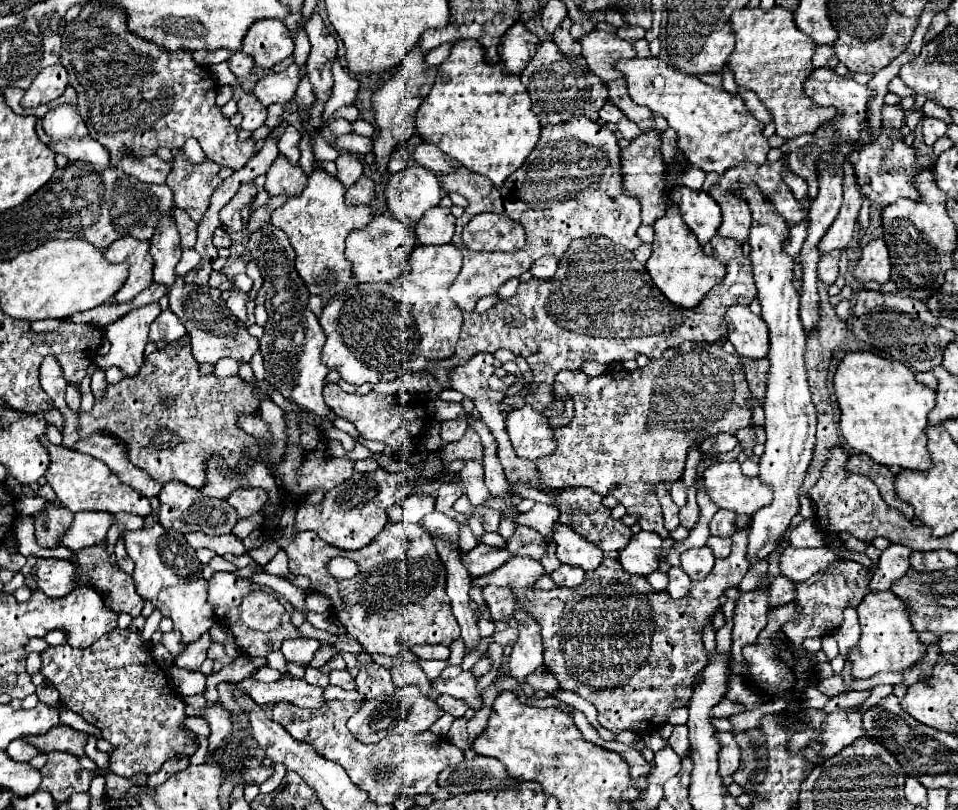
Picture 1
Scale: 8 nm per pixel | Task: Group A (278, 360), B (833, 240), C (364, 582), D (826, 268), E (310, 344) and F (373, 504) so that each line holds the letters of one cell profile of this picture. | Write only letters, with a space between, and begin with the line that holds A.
A E
B
C
D
F

